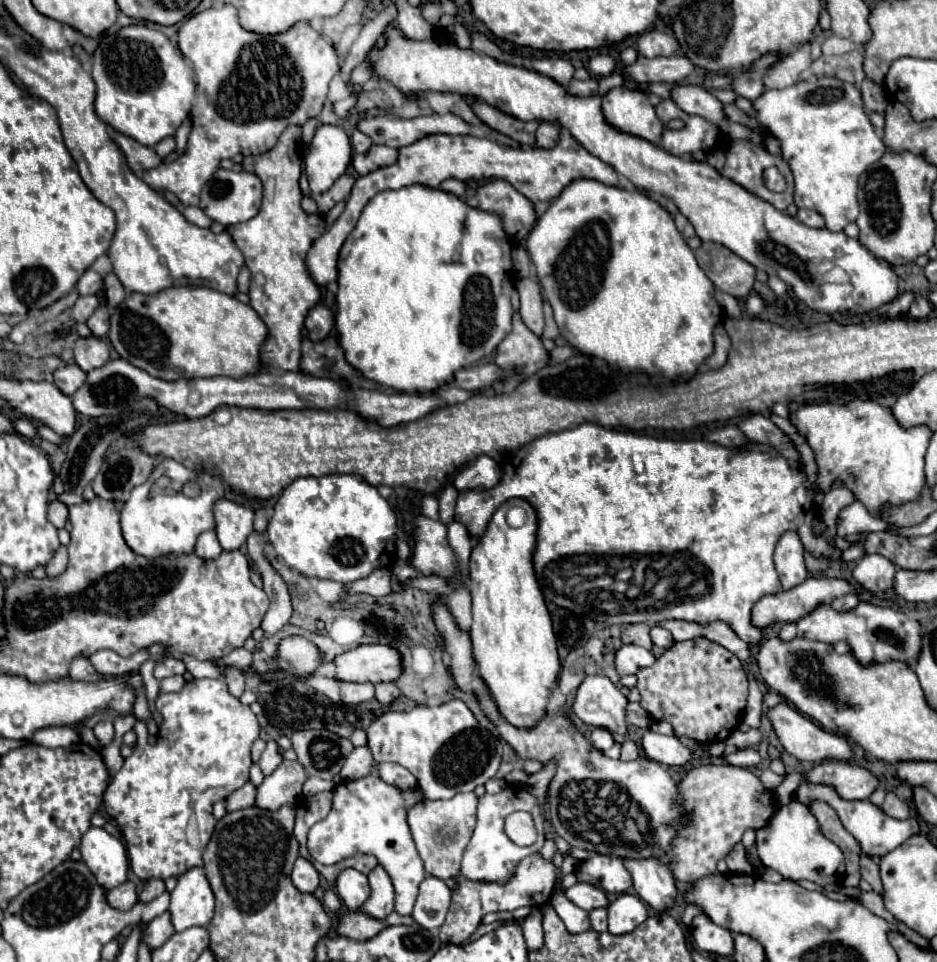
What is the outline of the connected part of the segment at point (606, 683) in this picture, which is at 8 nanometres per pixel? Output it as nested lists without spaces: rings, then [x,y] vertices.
[[[593,674],[585,676],[585,680],[579,684],[573,712],[585,724],[625,734],[625,704],[627,698],[613,686],[607,676]]]

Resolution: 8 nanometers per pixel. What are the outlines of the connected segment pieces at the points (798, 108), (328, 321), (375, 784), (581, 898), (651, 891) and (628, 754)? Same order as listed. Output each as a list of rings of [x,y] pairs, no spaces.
[[[825,76],[815,84],[797,82],[783,90],[769,90],[753,102],[753,108],[757,110],[755,118],[741,112],[735,104],[725,106],[725,112],[731,120],[749,128],[763,126],[769,134],[781,140],[781,154],[795,176],[797,208],[821,212],[827,228],[833,232],[841,232],[849,222],[855,222],[859,216],[857,178],[885,152],[885,144],[875,134],[863,108],[861,90],[851,82]]]
[[[315,304],[305,318],[305,328],[309,330],[309,338],[313,342],[323,340],[323,336],[329,336],[333,332],[333,326],[335,326],[333,314],[325,304]]]
[[[371,772],[359,780],[345,780],[333,790],[331,812],[309,830],[309,854],[321,864],[337,864],[355,854],[371,854],[385,868],[395,888],[395,912],[409,914],[413,910],[417,888],[425,878],[423,862],[411,838],[407,812],[421,802],[423,792],[419,786],[401,790],[387,784]]]
[[[577,882],[575,886],[565,890],[565,896],[577,904],[583,910],[595,910],[595,908],[607,908],[609,906],[609,898],[605,894],[605,890],[597,888],[595,884],[587,884],[587,882]]]
[[[621,858],[625,868],[633,876],[633,888],[641,900],[645,900],[655,910],[667,910],[673,906],[677,896],[675,880],[671,876],[669,866],[661,858],[643,858],[629,860]]]
[[[627,740],[621,744],[621,760],[635,760],[639,756],[639,748],[635,742]]]

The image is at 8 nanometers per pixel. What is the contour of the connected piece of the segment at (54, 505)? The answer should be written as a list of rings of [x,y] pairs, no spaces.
[[[53,500],[53,502],[49,504],[49,520],[53,522],[53,526],[63,528],[65,522],[67,522],[67,516],[69,516],[69,510],[67,510],[67,506],[65,506],[63,502]]]

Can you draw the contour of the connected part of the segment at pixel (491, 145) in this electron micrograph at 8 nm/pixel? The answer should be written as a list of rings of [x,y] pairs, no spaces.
[[[561,128],[559,144],[551,150],[543,148],[531,148],[523,152],[523,148],[503,148],[497,142],[491,142],[487,138],[473,138],[473,136],[449,136],[449,134],[431,134],[425,136],[409,146],[399,148],[399,160],[397,164],[383,166],[375,172],[369,172],[365,176],[359,176],[349,198],[343,214],[337,218],[337,222],[323,234],[319,236],[309,254],[307,254],[307,268],[313,276],[313,280],[319,286],[325,286],[333,280],[337,280],[337,258],[339,250],[349,236],[349,232],[355,228],[357,218],[363,210],[363,206],[379,192],[383,190],[397,190],[403,186],[411,184],[425,184],[431,188],[437,188],[443,180],[447,178],[459,178],[459,180],[489,180],[489,178],[501,178],[507,180],[517,192],[521,192],[525,198],[531,202],[537,200],[553,200],[561,194],[561,190],[577,180],[577,178],[593,178],[603,184],[619,184],[617,172],[601,162],[599,158],[591,156],[569,132]]]

